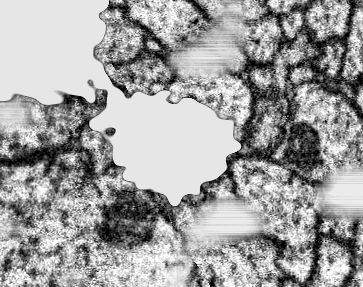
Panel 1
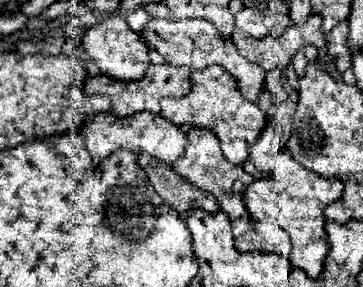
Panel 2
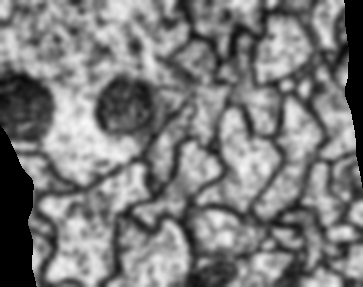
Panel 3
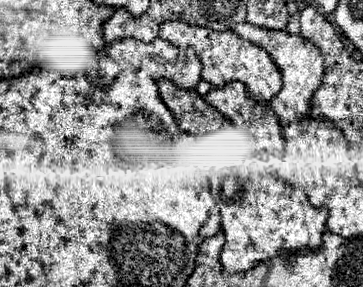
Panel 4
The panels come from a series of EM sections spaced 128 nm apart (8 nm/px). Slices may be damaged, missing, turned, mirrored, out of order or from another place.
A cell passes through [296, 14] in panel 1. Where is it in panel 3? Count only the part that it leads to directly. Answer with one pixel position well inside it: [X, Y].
[341, 234]

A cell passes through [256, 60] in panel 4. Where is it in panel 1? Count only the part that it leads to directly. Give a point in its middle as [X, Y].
[202, 85]

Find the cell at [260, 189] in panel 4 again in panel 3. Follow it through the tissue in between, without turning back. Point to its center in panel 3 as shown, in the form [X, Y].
[83, 222]

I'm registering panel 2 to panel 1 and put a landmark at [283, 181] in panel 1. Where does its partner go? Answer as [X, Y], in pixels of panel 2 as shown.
[286, 180]

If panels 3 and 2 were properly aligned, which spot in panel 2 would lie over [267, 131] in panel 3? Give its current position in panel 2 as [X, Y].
[192, 70]

